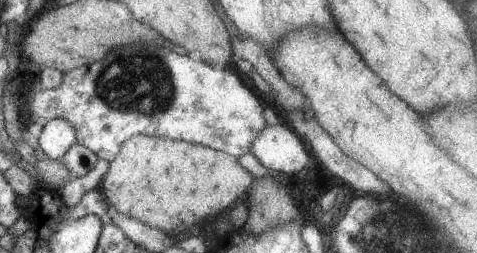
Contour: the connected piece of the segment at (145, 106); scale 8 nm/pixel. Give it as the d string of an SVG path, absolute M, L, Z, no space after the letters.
M135 44L131 48L127 46L109 50L103 60L71 70L64 75L59 88L43 88L37 79L26 78L23 80L27 86L25 106L31 116L48 121L59 118L67 120L76 130L77 143L91 150L98 159L107 162L119 154L124 142L137 134L185 140L240 157L251 154L253 141L267 128L267 122L263 104L234 71L233 66L195 62L189 56L181 56L165 48Z

